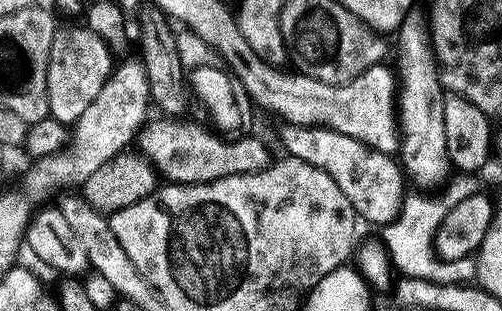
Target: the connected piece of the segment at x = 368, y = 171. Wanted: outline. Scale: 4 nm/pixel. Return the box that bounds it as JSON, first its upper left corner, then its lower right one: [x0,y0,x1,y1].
[283,125,408,225]

